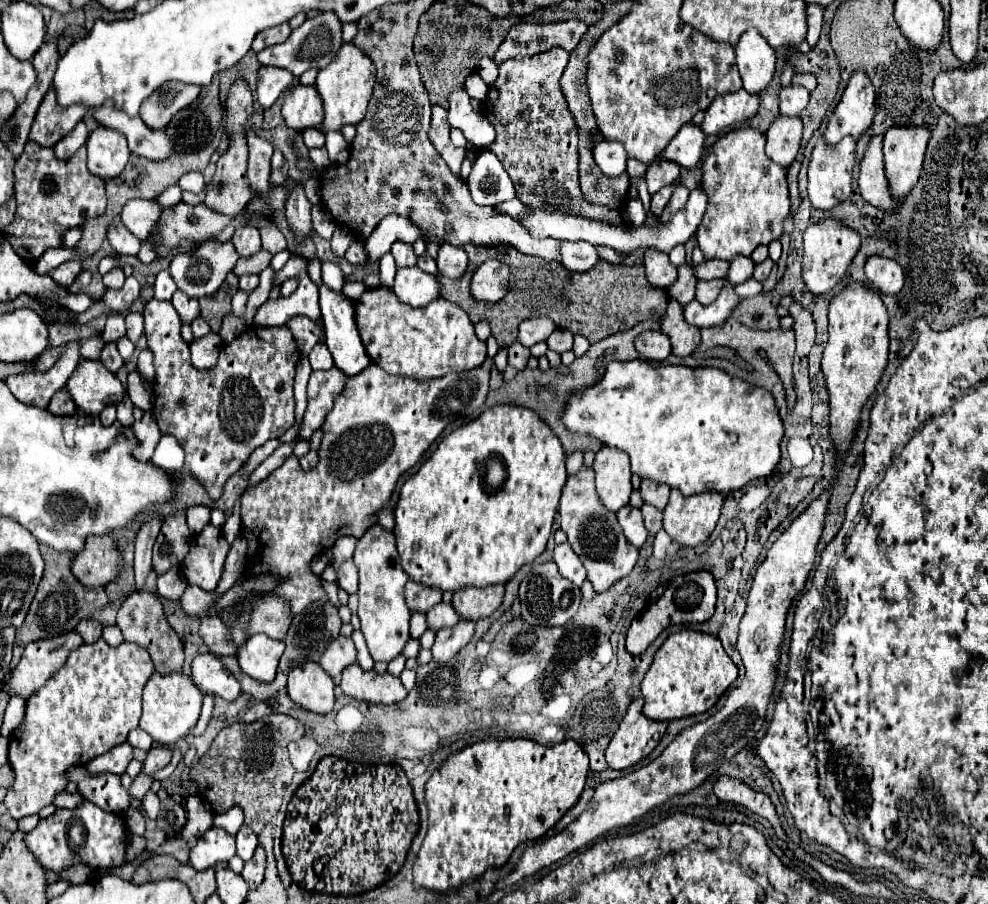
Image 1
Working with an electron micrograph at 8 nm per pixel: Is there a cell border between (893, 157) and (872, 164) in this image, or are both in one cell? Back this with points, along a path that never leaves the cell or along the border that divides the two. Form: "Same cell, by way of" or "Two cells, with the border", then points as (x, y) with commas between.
Two cells, with the border (883, 135), (883, 159), (886, 180), (888, 181), (890, 194), (894, 197), (894, 200), (896, 200), (896, 202), (899, 202), (900, 204)

